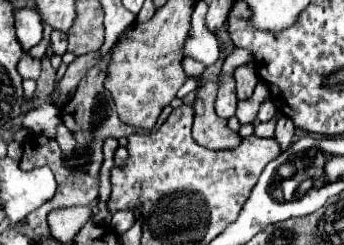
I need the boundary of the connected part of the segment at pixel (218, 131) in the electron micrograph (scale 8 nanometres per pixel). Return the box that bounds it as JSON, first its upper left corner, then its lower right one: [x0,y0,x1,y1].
[193,76,241,150]

